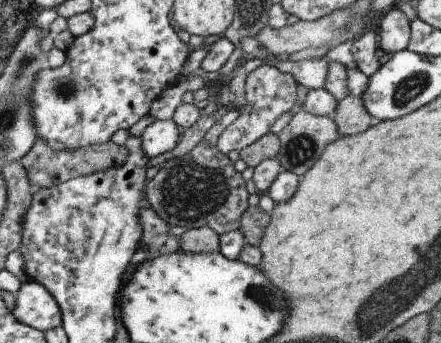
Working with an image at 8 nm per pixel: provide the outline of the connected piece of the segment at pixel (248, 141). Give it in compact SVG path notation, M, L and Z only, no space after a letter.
M269 64L260 65L250 73L245 82L246 104L237 119L221 135L220 150L227 155L231 152L239 152L265 137L271 131L271 127L275 125L275 121L283 113L293 109L293 105L297 101L297 84L298 81L293 75L279 71L275 66Z

